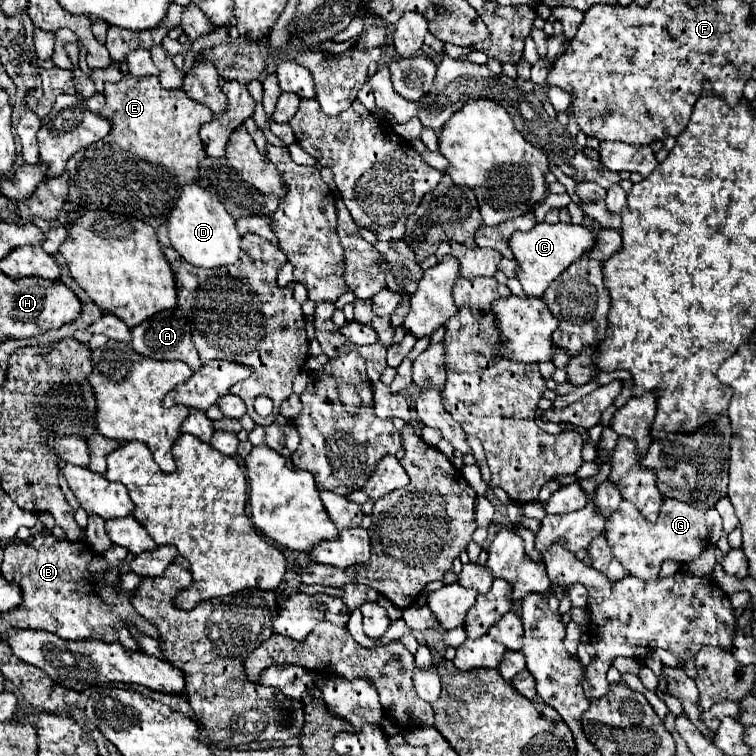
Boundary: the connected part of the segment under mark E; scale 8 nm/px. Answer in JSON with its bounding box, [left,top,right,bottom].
[66,74,212,228]

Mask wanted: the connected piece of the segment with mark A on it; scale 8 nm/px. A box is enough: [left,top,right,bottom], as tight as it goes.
[132,308,202,370]

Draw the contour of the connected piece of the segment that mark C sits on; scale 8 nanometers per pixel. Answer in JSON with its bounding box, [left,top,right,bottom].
[510,222,594,296]

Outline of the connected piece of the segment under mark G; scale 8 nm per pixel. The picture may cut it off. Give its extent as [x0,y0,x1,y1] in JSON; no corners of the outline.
[604,498,706,580]

